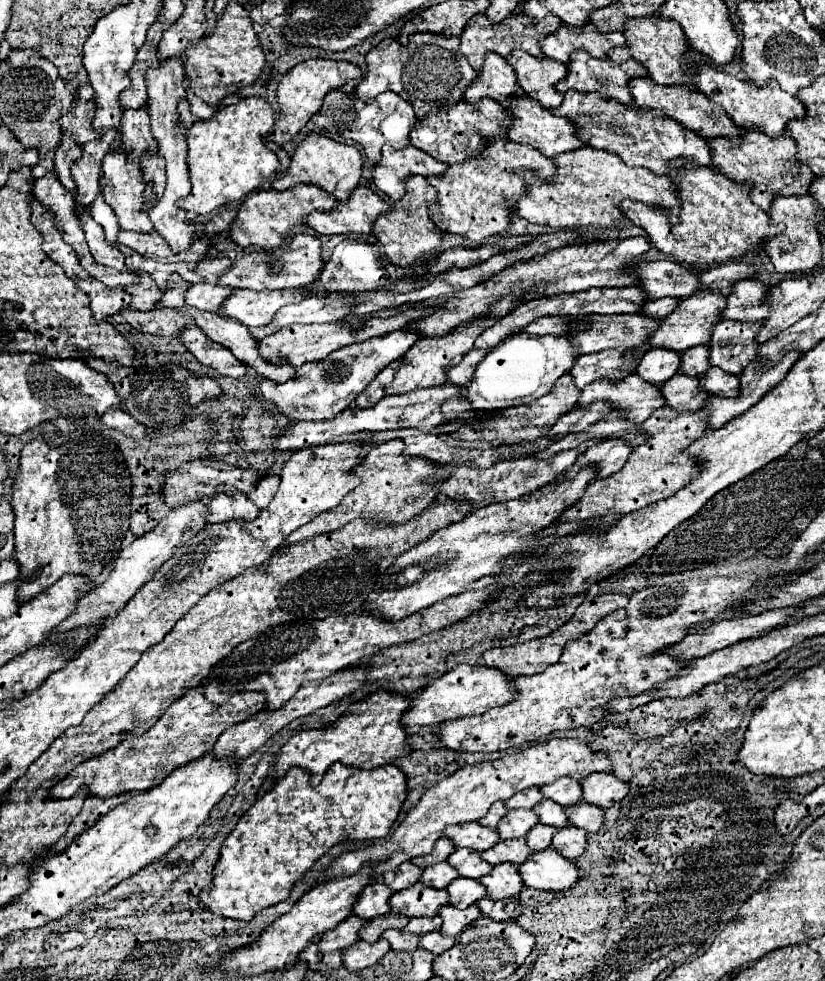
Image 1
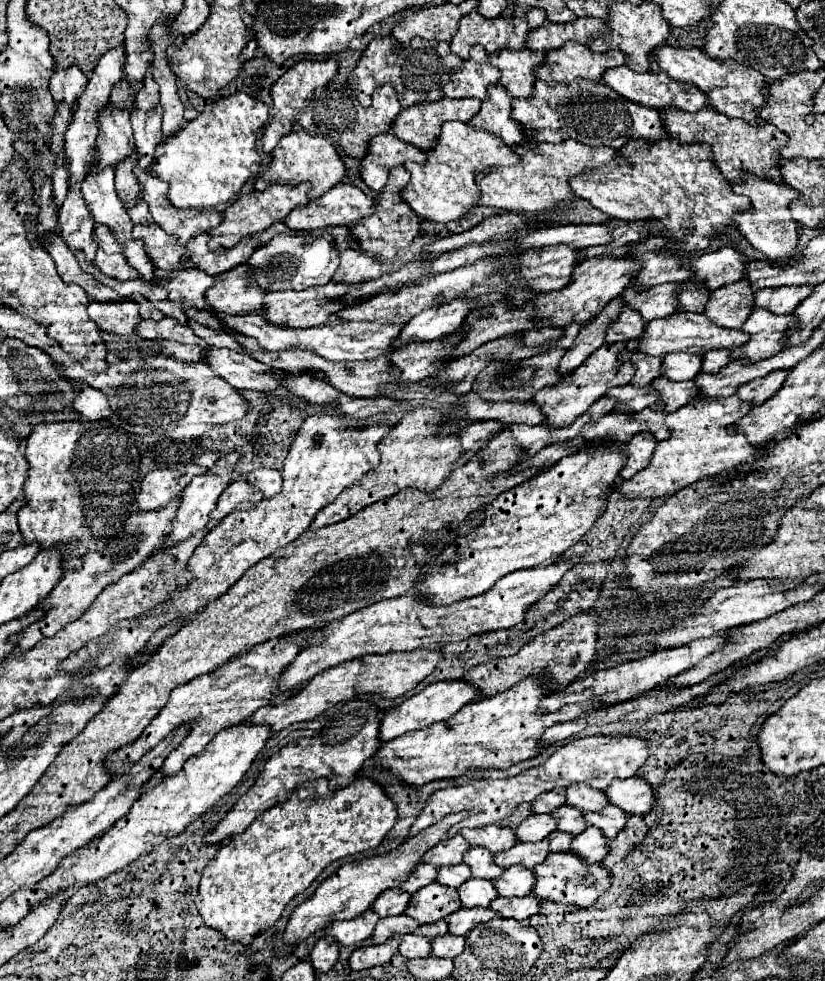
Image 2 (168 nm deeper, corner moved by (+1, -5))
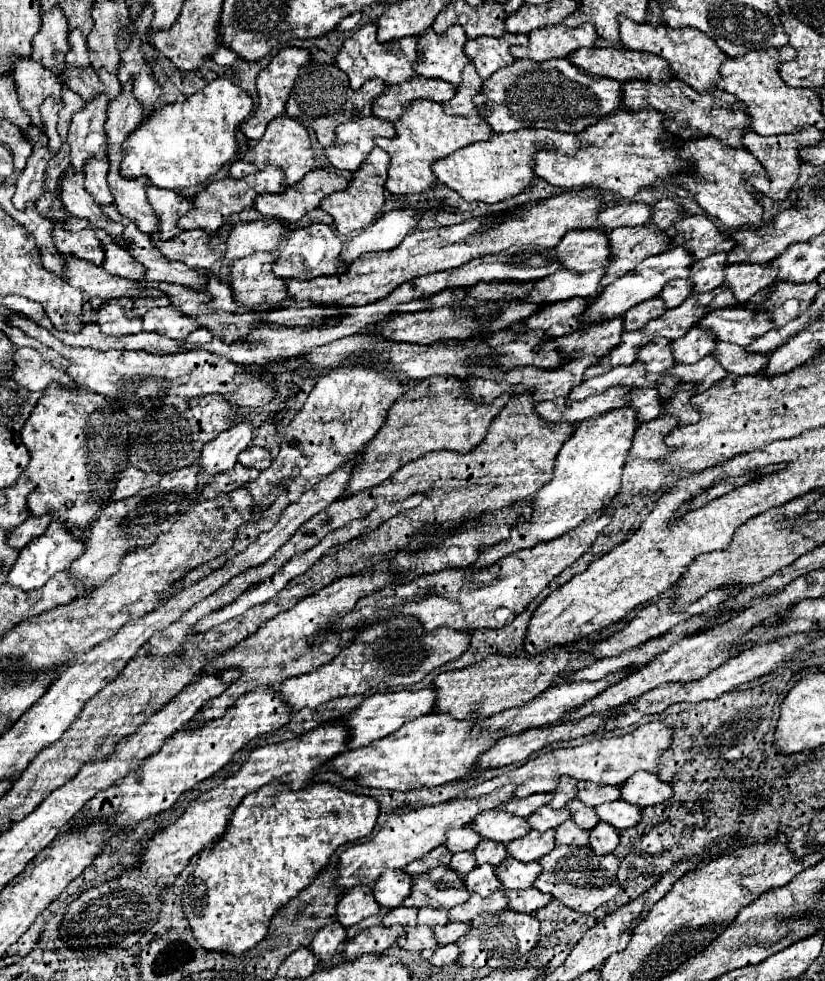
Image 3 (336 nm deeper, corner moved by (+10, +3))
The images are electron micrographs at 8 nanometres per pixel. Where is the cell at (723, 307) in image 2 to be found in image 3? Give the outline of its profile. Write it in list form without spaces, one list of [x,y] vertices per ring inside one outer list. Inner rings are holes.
[[[735,263],[727,267],[727,281],[725,285],[733,289],[737,301],[745,305],[757,291],[769,287],[777,277],[777,267],[769,265],[749,265],[749,263]]]

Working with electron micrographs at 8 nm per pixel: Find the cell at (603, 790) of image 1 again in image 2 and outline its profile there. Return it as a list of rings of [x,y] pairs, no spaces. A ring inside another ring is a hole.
[[[630,777],[624,781],[614,781],[604,791],[608,801],[616,807],[620,807],[624,813],[640,815],[654,807],[654,793],[652,787],[638,777]]]

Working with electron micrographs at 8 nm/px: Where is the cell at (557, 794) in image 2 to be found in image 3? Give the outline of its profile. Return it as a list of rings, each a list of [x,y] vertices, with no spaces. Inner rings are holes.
[[[563,777],[563,783],[553,791],[553,809],[565,809],[571,799],[577,797],[577,779],[573,777]]]

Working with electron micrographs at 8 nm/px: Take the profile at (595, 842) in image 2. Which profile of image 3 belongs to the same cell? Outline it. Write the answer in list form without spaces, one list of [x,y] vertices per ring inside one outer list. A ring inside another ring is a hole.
[[[599,823],[595,829],[591,829],[589,845],[597,855],[613,853],[613,849],[619,845],[619,831],[609,823]]]

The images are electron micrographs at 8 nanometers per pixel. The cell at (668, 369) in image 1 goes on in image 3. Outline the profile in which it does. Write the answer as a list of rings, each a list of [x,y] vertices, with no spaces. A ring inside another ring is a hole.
[[[693,327],[685,337],[677,339],[671,349],[677,363],[697,363],[697,359],[713,353],[717,337],[701,327]]]

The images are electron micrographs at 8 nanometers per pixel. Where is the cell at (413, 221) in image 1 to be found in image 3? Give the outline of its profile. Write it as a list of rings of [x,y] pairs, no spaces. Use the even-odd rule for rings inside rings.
[[[373,147],[373,151],[369,153],[369,157],[367,157],[367,159],[361,163],[361,167],[351,175],[347,189],[345,189],[345,191],[331,193],[331,195],[327,195],[327,197],[319,203],[319,207],[333,217],[339,235],[345,237],[345,235],[351,233],[351,231],[367,228],[367,224],[370,224],[375,219],[375,215],[378,215],[379,209],[381,209],[383,201],[385,201],[385,195],[383,195],[385,187],[383,187],[383,183],[385,183],[385,179],[387,179],[387,167],[389,167],[389,155],[387,155],[383,149]]]

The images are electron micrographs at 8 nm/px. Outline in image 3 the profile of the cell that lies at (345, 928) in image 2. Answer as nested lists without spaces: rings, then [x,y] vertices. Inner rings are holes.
[[[353,887],[341,897],[337,905],[337,919],[343,927],[351,927],[365,917],[377,915],[379,911],[381,911],[381,905],[377,905],[377,899],[371,887]]]

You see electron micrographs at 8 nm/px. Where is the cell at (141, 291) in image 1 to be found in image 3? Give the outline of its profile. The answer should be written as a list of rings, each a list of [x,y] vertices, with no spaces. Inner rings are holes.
[[[141,297],[135,301],[132,309],[129,310],[129,317],[143,317],[149,309],[153,307],[163,307],[163,305],[169,305],[171,301],[167,297],[159,297],[159,299],[149,299],[149,297]]]

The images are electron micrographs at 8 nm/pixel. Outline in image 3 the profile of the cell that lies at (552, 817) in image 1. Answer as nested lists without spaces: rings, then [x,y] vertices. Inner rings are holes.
[[[573,799],[567,809],[571,811],[573,821],[575,821],[579,827],[583,827],[583,829],[593,829],[593,827],[601,821],[601,819],[597,817],[595,809],[593,809],[593,807],[587,807],[587,805],[581,803],[579,799]]]

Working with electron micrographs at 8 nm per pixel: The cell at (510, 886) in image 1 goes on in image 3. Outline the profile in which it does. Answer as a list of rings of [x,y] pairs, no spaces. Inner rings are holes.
[[[509,857],[505,863],[495,867],[495,873],[503,885],[503,889],[529,889],[533,887],[535,879],[541,875],[543,867],[539,865],[539,861],[517,861],[513,857]]]

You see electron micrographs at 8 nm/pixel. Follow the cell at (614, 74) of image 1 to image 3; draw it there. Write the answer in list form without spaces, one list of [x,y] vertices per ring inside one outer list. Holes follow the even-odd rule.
[[[563,23],[539,27],[529,31],[529,45],[527,47],[509,47],[515,59],[531,59],[531,61],[545,61],[545,59],[565,59],[569,53],[581,47],[595,45],[599,37],[591,23],[581,23],[577,27],[567,27]]]

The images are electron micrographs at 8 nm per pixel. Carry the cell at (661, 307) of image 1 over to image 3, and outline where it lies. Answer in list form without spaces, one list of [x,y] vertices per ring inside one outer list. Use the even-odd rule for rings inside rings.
[[[727,253],[709,255],[709,259],[701,259],[693,265],[691,279],[695,283],[693,293],[713,291],[725,283],[725,269],[727,269]]]

